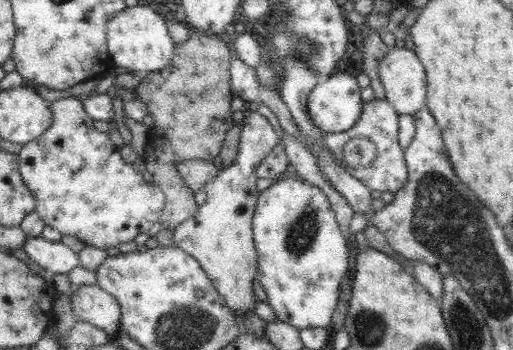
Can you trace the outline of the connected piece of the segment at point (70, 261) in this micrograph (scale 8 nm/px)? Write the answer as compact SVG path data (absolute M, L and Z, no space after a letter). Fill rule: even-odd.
M29 236L22 249L31 260L50 274L68 274L77 266L81 266L80 255L60 241L53 242Z

